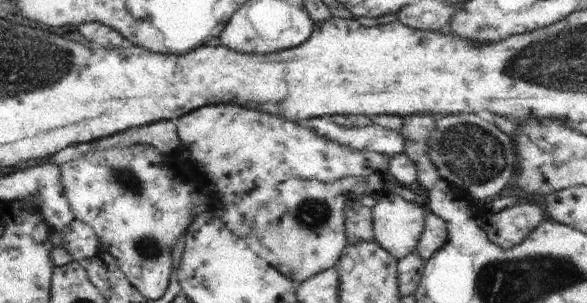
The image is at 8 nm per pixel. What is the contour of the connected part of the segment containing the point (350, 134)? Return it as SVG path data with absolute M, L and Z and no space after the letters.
M328 117L301 119L300 125L314 129L321 136L327 137L340 145L347 145L358 151L373 151L386 157L404 153L405 137L400 131L382 127L346 128L336 125Z

